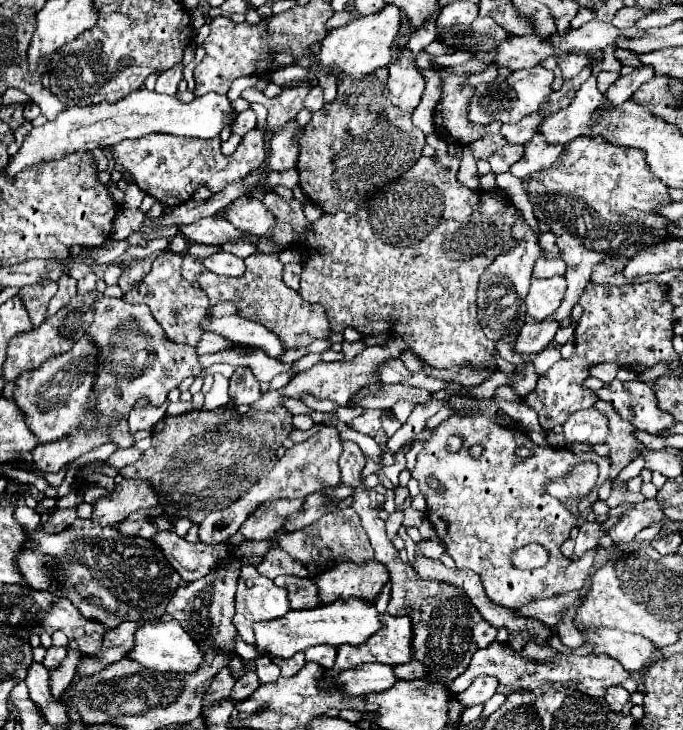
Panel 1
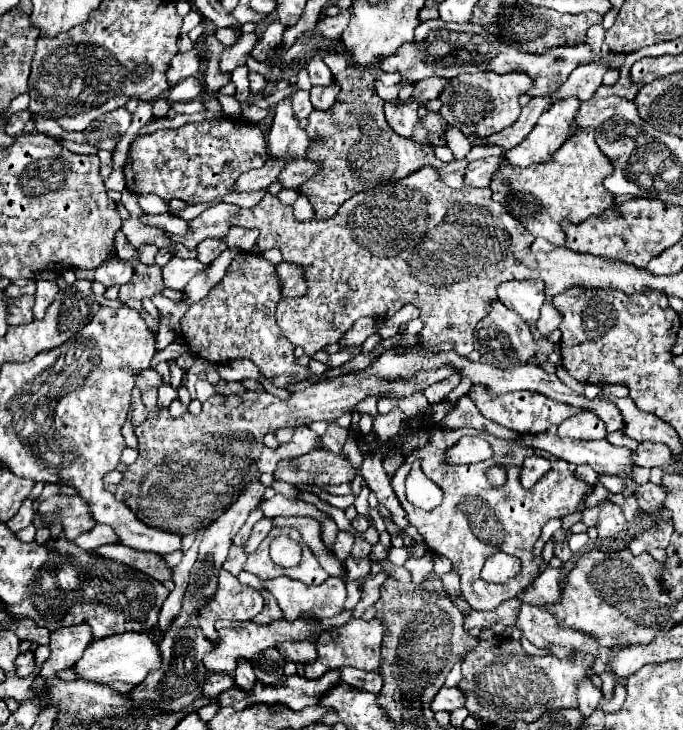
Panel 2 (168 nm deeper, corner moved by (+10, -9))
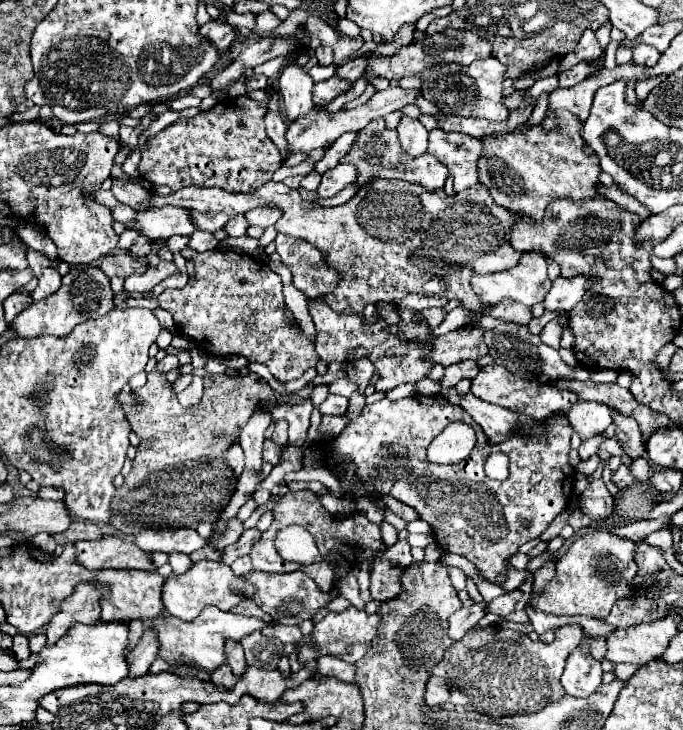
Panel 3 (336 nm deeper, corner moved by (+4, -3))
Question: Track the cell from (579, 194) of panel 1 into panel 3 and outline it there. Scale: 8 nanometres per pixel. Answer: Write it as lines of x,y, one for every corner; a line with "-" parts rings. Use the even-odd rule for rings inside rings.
556,110
556,128
552,130
544,130
542,122
528,124
526,132
510,132
502,138
490,138
482,142
482,156
478,158
478,182
488,188
490,196
498,206
510,212
526,212
530,216
542,216
546,204
562,196
568,196
572,200
584,200
594,196
594,184
598,182
598,174
602,172
600,160
596,154
584,154
584,140
580,136
580,128
582,122
574,114
566,110

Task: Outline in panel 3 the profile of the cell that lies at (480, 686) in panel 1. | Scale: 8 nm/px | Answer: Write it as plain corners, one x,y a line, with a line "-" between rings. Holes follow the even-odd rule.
430,676
426,682
426,690
424,690
424,702
428,706
440,706
446,700
448,700
446,680
442,680
438,676

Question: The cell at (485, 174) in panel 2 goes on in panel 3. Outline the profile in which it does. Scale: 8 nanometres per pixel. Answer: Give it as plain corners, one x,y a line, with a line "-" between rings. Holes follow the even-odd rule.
440,128
428,132
428,152
448,168
456,192
478,184
476,160
482,156
480,148
482,140
460,132
444,132

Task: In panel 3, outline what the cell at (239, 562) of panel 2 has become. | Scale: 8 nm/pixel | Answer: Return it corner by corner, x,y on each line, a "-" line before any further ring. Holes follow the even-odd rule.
205,545
202,549
197,550
190,554
191,560
195,563
199,560
213,560
220,561
220,556
218,556
218,550
212,546

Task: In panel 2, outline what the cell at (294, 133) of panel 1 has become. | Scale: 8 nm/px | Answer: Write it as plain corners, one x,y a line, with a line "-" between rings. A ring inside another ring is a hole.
280,100
276,104
276,114
272,128
266,136
266,144
274,160
294,162
306,158
306,148
310,142
306,130
300,128
298,120
294,118
290,100

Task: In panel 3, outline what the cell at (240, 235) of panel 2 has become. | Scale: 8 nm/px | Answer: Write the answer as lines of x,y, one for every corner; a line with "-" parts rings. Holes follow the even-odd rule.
258,206
250,212
246,212
246,220
252,224
252,226
262,226
262,228
268,228
272,224
276,224
276,220
282,216
282,210
280,208
274,208
274,206

